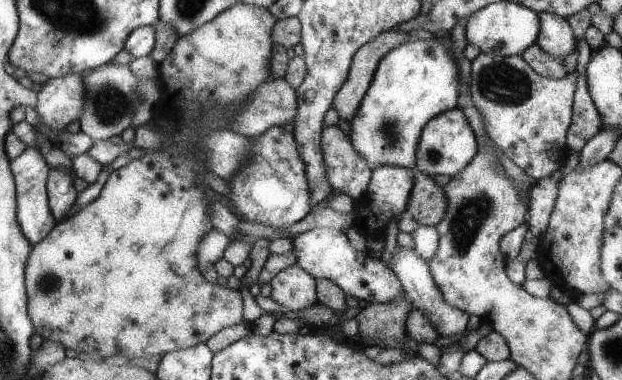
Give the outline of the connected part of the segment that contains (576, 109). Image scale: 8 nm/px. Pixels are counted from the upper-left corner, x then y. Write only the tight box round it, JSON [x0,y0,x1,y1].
[566,37,602,153]

